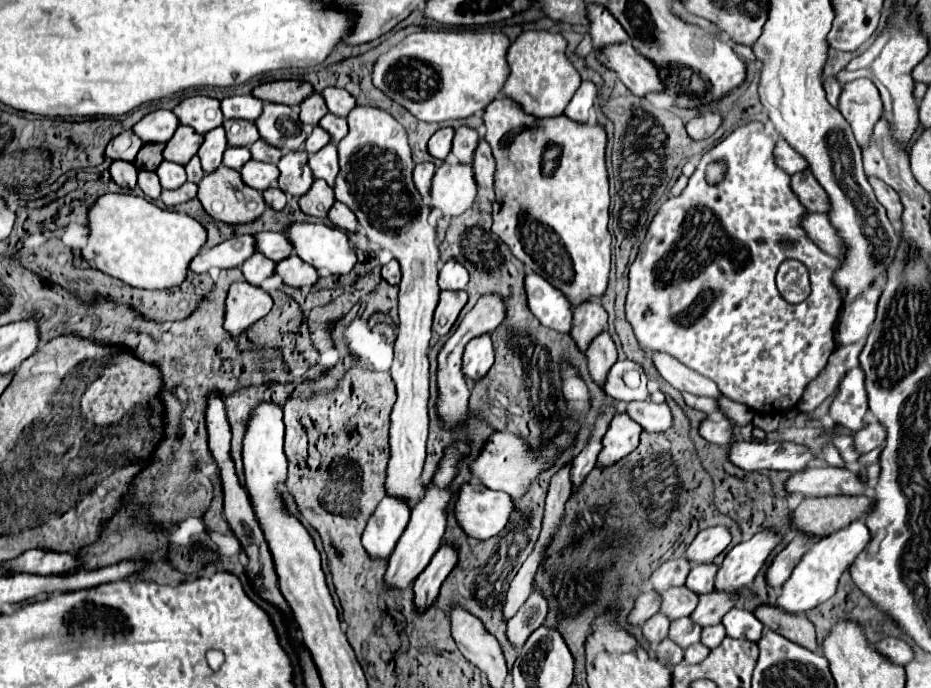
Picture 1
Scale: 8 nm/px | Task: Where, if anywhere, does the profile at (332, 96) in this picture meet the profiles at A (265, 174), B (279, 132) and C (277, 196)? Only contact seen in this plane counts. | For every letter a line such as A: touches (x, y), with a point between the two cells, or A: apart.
A: apart
B: apart
C: apart

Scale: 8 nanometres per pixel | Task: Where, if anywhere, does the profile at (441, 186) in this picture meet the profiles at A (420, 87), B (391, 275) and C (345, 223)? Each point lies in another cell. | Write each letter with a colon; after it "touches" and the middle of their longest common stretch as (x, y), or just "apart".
A: apart
B: apart
C: apart

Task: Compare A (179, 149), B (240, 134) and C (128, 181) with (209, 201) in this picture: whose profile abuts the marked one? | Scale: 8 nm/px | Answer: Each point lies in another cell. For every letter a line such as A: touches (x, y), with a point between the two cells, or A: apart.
A: apart
B: apart
C: apart

